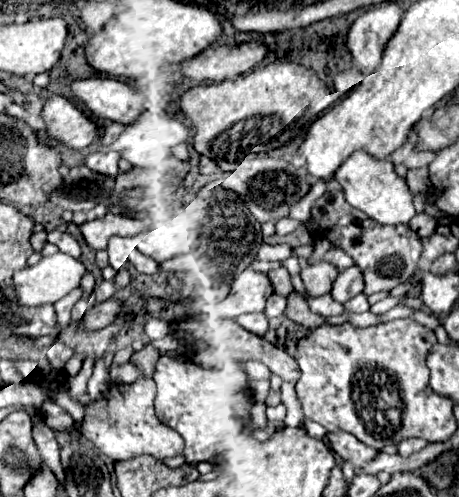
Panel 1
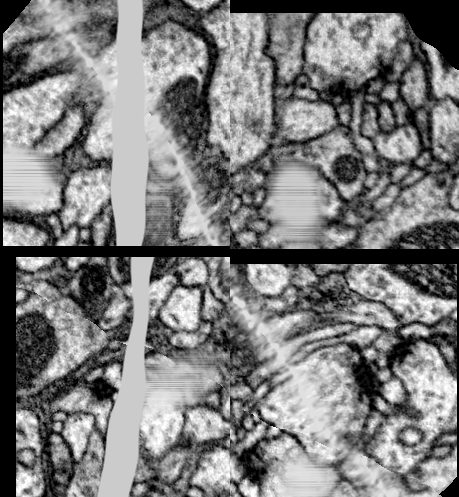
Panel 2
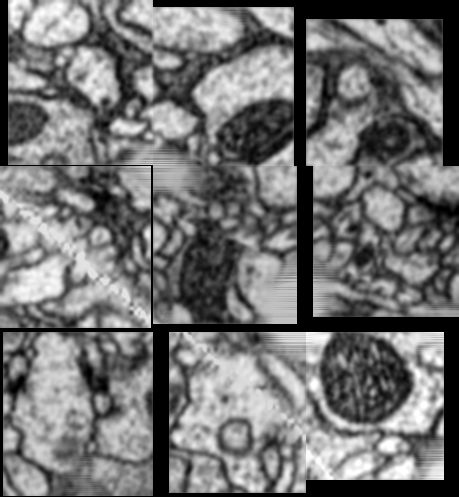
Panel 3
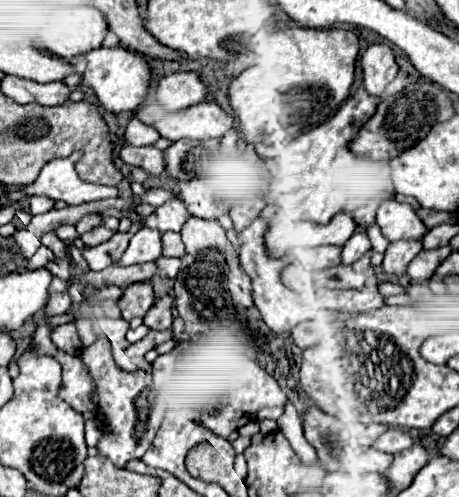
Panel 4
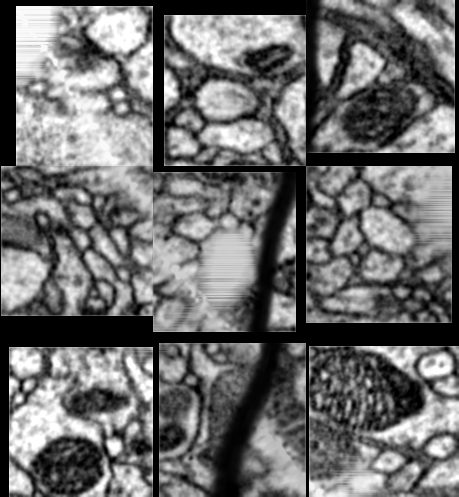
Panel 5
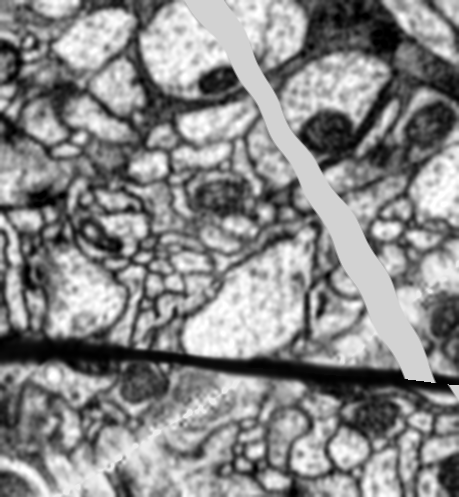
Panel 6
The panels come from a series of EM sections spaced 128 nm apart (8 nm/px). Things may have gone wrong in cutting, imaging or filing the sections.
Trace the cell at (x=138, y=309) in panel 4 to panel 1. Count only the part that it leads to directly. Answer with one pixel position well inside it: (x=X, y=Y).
(x=99, y=317)

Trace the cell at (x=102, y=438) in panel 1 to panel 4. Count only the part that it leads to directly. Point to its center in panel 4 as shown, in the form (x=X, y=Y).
(x=132, y=420)

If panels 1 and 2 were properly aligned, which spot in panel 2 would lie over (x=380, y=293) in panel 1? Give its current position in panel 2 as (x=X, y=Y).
(x=365, y=192)

